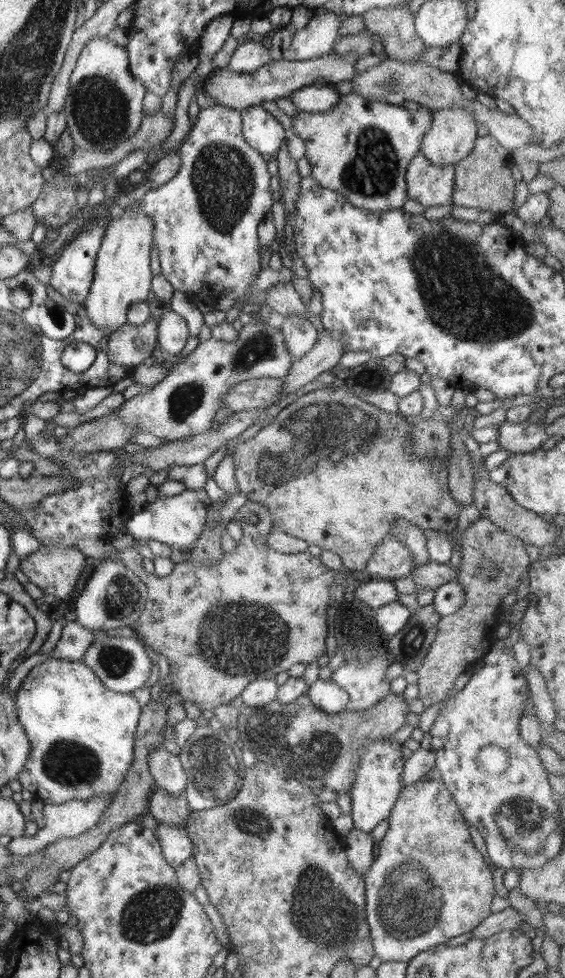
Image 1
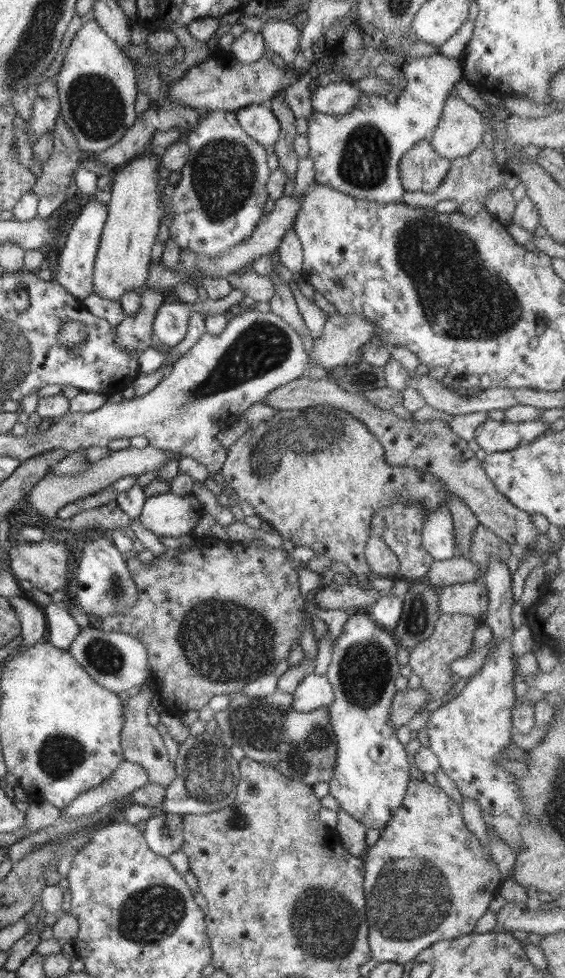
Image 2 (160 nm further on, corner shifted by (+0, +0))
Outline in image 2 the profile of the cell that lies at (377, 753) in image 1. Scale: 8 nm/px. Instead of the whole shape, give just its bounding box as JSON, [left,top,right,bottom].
[326,611,410,829]

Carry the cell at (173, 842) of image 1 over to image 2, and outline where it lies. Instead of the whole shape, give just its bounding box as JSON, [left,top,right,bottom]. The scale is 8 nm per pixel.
[146,813,184,858]

